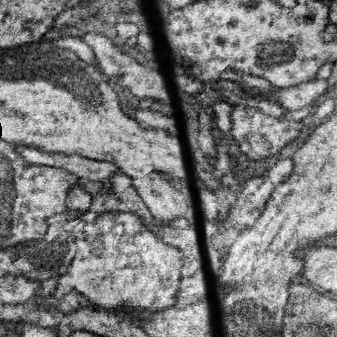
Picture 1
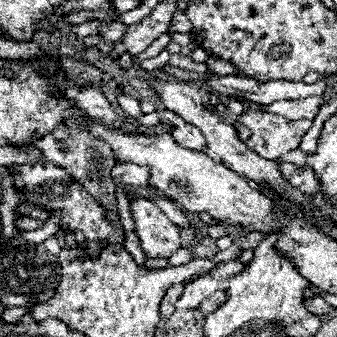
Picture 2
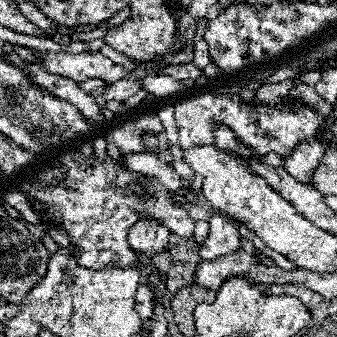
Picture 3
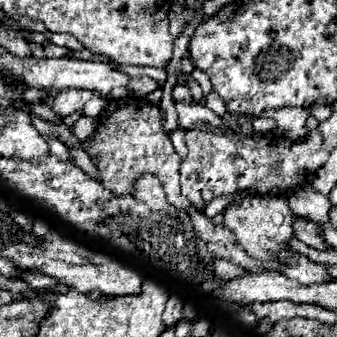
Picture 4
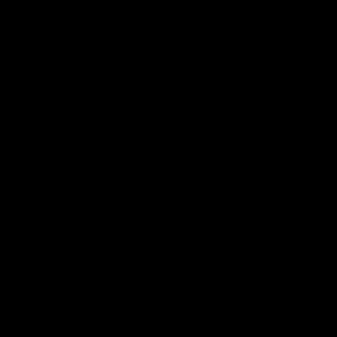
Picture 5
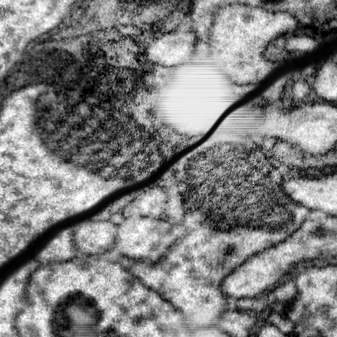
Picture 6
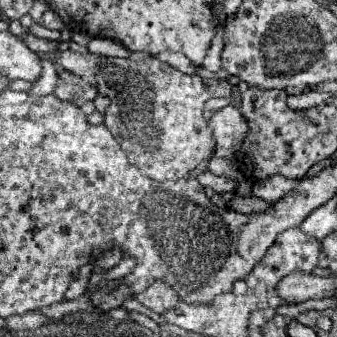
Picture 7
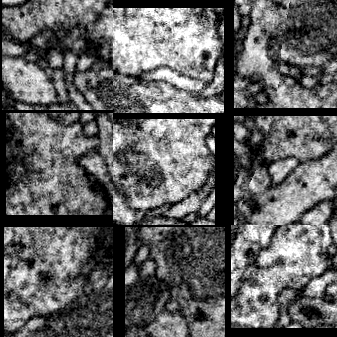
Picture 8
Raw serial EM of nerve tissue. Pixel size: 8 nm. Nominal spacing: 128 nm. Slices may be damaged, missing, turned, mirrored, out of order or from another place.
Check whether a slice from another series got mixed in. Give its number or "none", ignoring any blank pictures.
6

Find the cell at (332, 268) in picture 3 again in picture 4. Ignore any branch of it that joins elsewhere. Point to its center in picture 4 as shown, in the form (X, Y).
(264, 226)

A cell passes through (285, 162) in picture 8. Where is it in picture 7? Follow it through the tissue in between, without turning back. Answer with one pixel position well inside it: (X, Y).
(274, 188)

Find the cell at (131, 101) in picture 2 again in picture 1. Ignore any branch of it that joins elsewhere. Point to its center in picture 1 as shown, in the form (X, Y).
(149, 120)

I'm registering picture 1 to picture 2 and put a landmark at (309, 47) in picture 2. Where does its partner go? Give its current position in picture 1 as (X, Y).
(308, 50)

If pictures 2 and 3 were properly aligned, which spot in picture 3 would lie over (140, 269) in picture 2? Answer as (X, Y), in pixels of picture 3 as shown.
(122, 245)

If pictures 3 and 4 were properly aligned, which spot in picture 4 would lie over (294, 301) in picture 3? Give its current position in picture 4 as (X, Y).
(297, 334)

